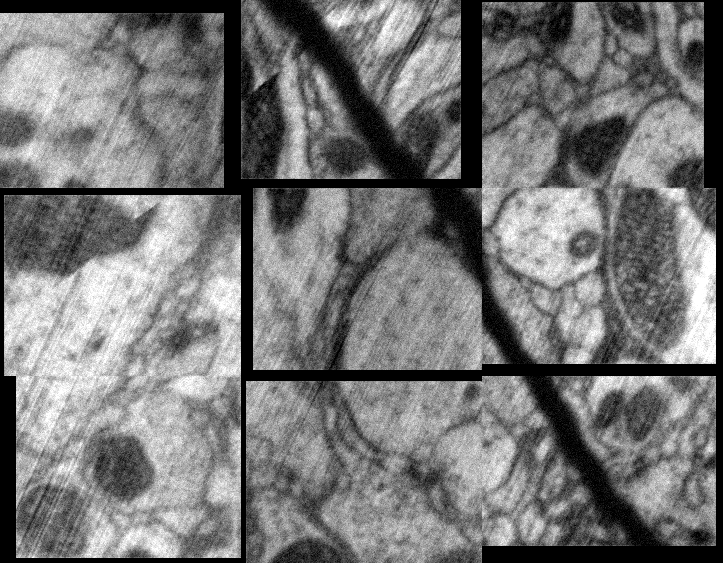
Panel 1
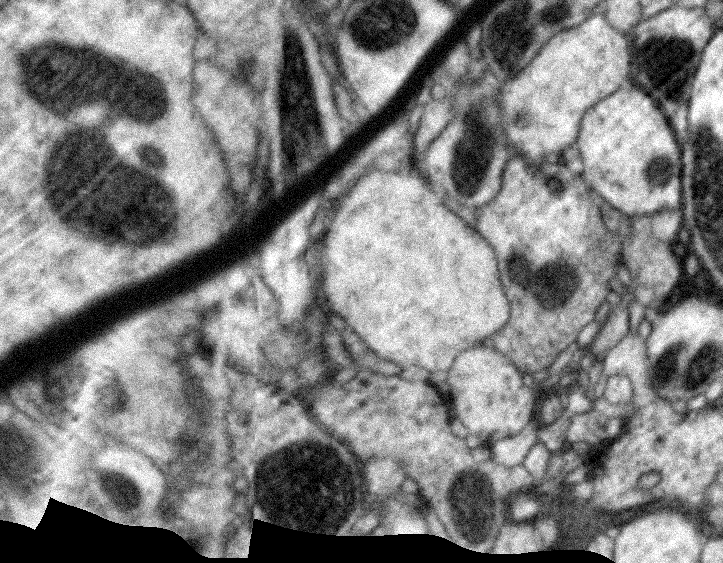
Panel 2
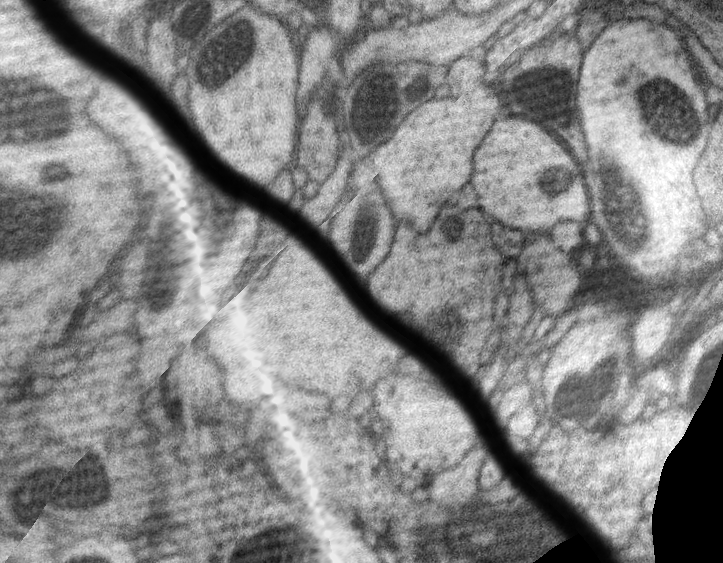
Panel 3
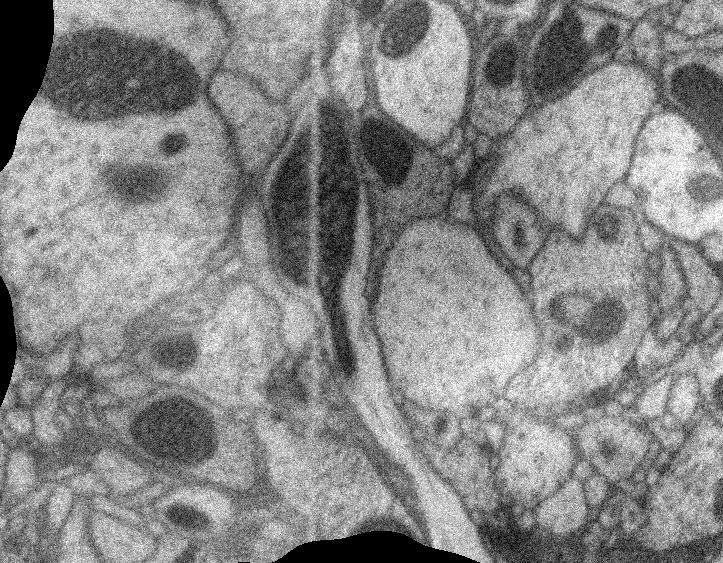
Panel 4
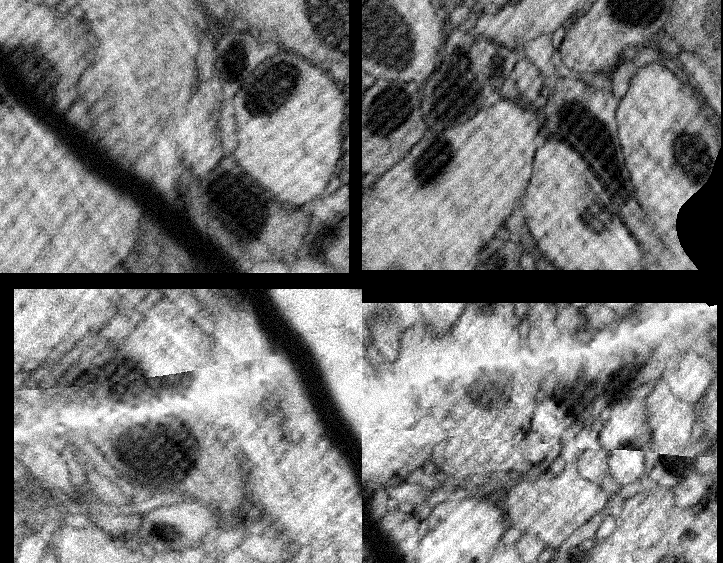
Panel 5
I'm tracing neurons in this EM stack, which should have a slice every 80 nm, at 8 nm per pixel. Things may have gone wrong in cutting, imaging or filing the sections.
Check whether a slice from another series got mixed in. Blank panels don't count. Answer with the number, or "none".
none

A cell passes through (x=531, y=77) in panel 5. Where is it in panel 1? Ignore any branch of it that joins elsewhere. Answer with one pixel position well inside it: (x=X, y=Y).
(x=559, y=91)

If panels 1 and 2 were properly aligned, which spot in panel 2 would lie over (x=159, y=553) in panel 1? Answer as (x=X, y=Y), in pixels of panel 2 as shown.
(x=146, y=489)

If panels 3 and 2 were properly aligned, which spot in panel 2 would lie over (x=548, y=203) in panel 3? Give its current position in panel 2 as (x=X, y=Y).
(x=648, y=193)

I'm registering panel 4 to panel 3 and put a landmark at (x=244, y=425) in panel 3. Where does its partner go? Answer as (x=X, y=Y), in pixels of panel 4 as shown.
(x=363, y=419)

